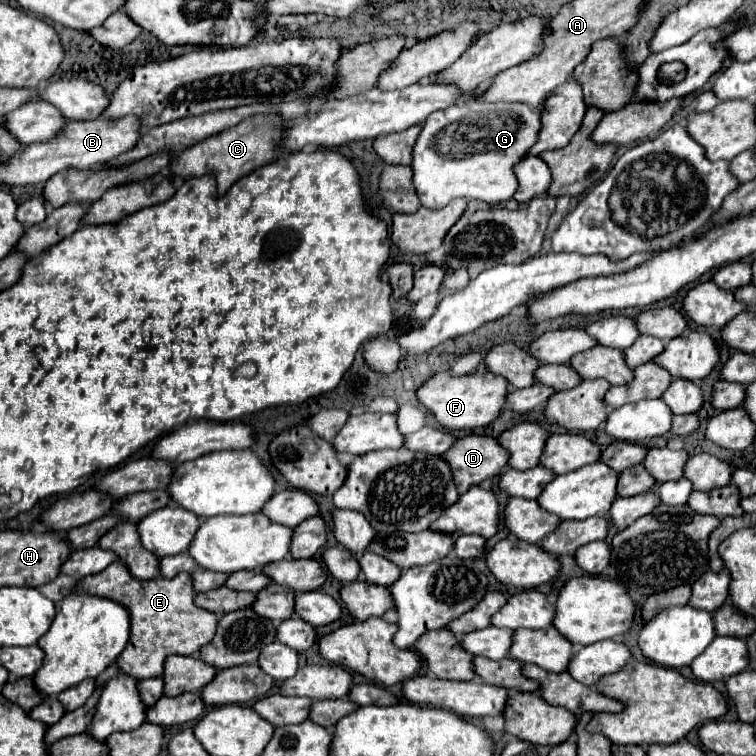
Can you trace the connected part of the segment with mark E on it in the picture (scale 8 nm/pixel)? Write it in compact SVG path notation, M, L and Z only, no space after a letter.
M110 563L104 571L94 573L90 577L84 577L78 581L76 589L88 593L88 595L100 595L104 599L112 599L120 605L124 605L130 613L130 639L122 655L116 659L116 665L122 673L134 677L134 679L150 679L162 675L162 665L168 655L194 655L198 647L208 643L214 637L214 627L218 617L210 615L210 611L202 611L194 605L194 589L190 587L190 575L176 575L174 579L150 579L150 581L136 581L130 577L126 567L122 563Z

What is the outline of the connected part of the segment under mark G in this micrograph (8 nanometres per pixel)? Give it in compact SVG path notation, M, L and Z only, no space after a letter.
M474 101L462 107L436 111L414 147L414 187L424 207L442 209L452 199L480 199L504 203L518 189L514 165L538 141L540 113L526 103L486 103Z

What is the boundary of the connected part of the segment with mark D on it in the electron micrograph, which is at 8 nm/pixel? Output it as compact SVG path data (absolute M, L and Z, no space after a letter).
M468 435L458 439L442 459L450 465L458 493L466 493L472 485L494 479L506 469L508 455L498 447L498 441L482 435Z

